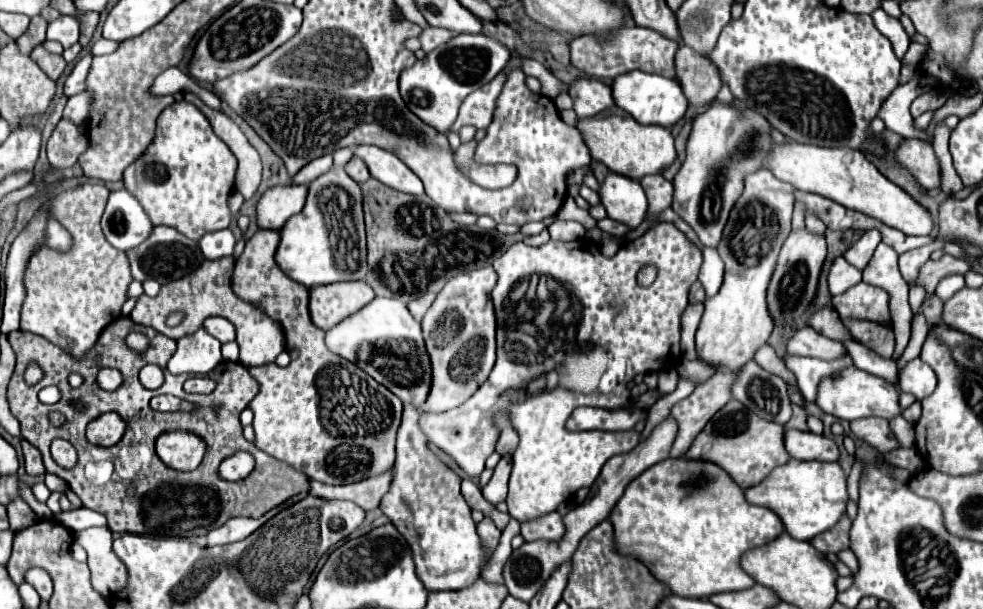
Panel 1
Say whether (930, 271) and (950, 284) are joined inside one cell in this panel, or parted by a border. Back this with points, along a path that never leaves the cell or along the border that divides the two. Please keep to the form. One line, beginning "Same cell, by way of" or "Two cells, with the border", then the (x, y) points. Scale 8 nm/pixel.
Two cells, with the border (935, 292), (938, 283), (946, 275), (964, 274)

